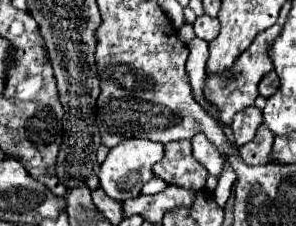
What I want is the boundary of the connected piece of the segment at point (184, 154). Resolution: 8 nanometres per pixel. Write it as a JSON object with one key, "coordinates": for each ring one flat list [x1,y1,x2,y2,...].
{"coordinates":[[175,141,165,145,163,161,155,165,155,177,163,179,167,185,199,191,205,187,209,173,191,157,191,141]]}

